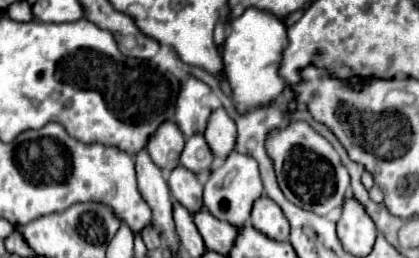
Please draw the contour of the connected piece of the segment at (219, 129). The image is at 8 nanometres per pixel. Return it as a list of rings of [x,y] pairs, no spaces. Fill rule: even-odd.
[[[218,108],[212,112],[208,126],[206,126],[206,142],[212,150],[212,154],[218,160],[224,160],[228,152],[234,150],[234,140],[236,140],[236,124],[234,120],[226,114],[224,108]]]

